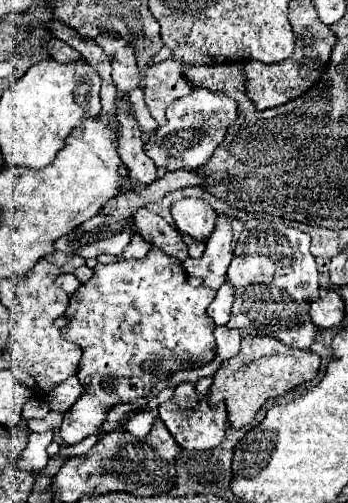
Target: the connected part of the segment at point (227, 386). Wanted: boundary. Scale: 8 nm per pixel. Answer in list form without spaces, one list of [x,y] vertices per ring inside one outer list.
[[[246,335],[242,337],[242,345],[238,355],[228,361],[222,361],[218,371],[212,377],[210,387],[210,405],[224,401],[228,409],[228,421],[232,427],[240,429],[254,421],[256,411],[272,397],[280,397],[296,385],[310,381],[316,377],[320,367],[320,357],[312,351],[300,351],[288,347],[286,343],[270,337],[270,335]]]

